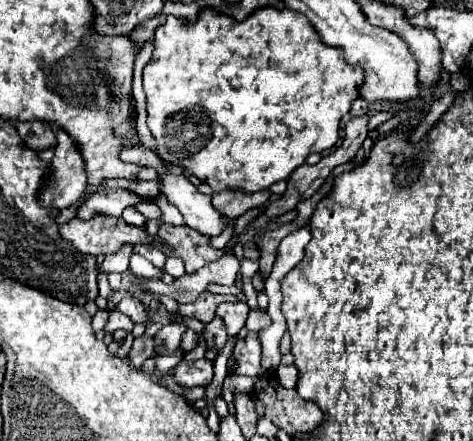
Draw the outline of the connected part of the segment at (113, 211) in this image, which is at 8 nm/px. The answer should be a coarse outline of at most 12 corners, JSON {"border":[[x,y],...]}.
{"border":[[121,188],[85,194],[75,218],[119,218],[141,196]]}

